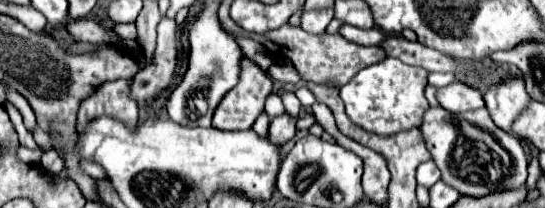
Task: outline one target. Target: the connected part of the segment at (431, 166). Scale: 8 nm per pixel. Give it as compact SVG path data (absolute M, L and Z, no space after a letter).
M425 161L417 167L417 183L425 185L425 187L431 187L439 179L441 179L441 173L439 173L439 169L433 161Z

